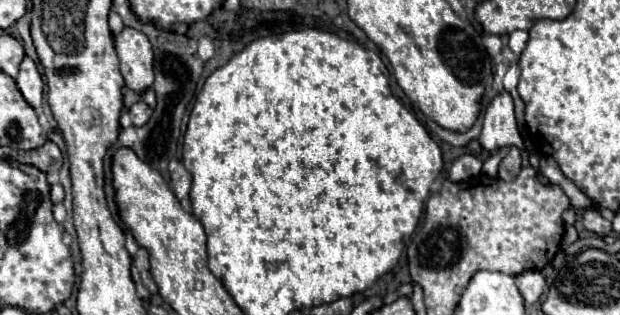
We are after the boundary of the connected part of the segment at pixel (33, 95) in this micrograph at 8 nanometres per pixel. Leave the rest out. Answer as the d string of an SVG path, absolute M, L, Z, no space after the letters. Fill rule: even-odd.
M24 55L22 63L20 63L20 73L18 73L18 77L16 77L16 85L18 85L18 89L22 91L24 99L26 99L34 109L40 109L44 83L42 83L42 77L40 77L40 73L38 73L36 63L34 63L28 55Z

